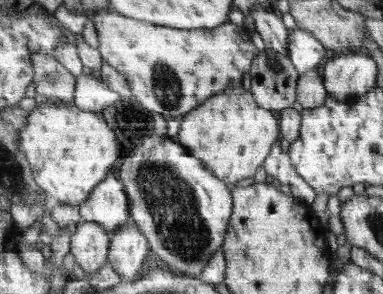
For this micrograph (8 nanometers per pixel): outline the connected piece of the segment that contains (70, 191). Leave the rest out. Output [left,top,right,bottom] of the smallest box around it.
[19,101,120,207]

